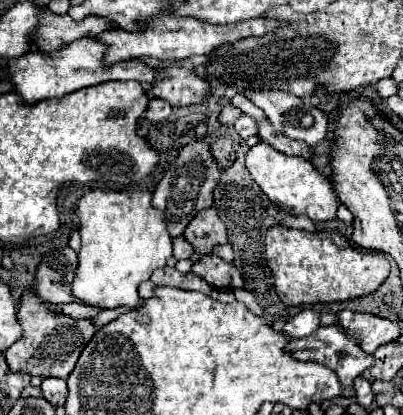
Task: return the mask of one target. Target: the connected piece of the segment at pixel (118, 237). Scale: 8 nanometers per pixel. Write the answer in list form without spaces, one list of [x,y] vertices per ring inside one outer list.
[[[90,190],[78,202],[82,246],[72,282],[72,296],[100,310],[128,306],[138,308],[140,282],[156,268],[164,268],[172,256],[172,240],[166,232],[164,214],[152,206],[150,192]]]

